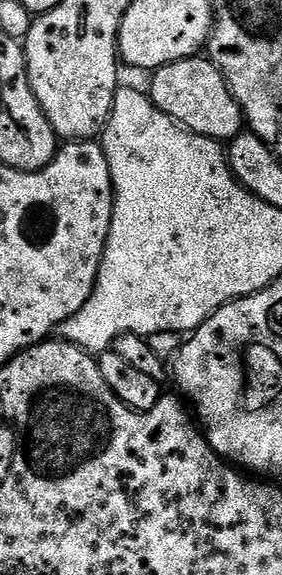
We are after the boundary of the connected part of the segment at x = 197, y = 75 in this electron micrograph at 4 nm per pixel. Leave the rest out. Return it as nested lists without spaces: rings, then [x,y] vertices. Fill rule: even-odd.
[[[196,56],[170,62],[154,71],[150,78],[151,103],[161,108],[161,112],[165,112],[165,116],[169,116],[173,122],[178,122],[194,134],[214,138],[220,144],[230,143],[231,139],[244,133],[243,109],[228,88],[223,73],[213,65],[210,57]]]

